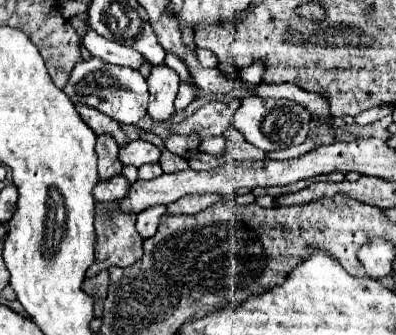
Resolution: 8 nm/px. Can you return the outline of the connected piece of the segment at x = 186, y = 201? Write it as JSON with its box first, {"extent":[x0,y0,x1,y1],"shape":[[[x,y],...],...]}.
{"extent":[167,193,223,215],"shape":[[[218,193],[185,195],[183,199],[179,199],[179,201],[175,201],[175,203],[169,203],[169,205],[167,205],[167,213],[169,213],[169,215],[199,213],[199,211],[203,211],[205,207],[209,207],[209,205],[222,199],[223,196]]]}

